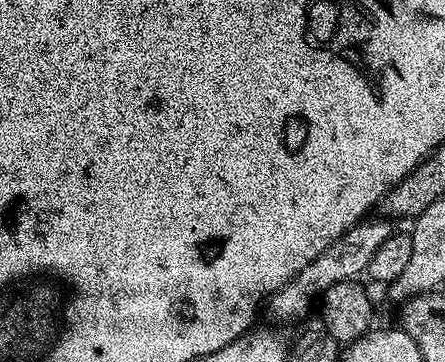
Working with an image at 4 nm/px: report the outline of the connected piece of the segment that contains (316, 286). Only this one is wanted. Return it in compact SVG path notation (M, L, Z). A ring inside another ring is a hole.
M368 218L349 228L340 239L333 241L333 245L329 245L329 249L325 249L325 253L321 253L313 261L309 261L309 265L305 265L305 269L301 269L301 273L297 273L297 277L290 279L281 290L270 296L272 317L275 319L299 319L314 303L316 306L317 300L327 292L329 285L337 285L337 281L359 279L366 272L369 261L373 261L373 253L377 253L377 249L381 249L381 245L385 245L385 241L389 241L389 237L393 233L390 218L374 218Z

